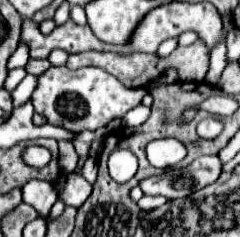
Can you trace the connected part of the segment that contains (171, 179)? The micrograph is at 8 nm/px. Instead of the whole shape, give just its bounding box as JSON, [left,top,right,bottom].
[139,157,219,199]

